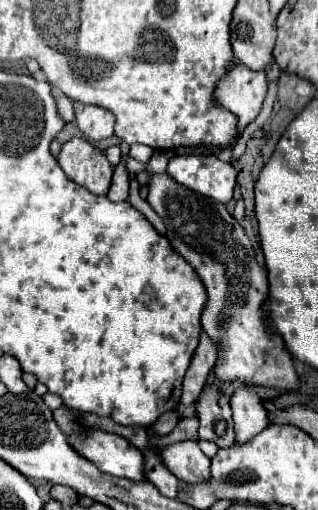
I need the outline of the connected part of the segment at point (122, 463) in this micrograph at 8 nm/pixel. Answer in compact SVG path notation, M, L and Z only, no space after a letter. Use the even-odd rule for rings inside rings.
M94 429L94 433L86 437L86 441L70 441L70 445L82 457L92 461L102 473L130 481L146 481L144 453L122 435Z

